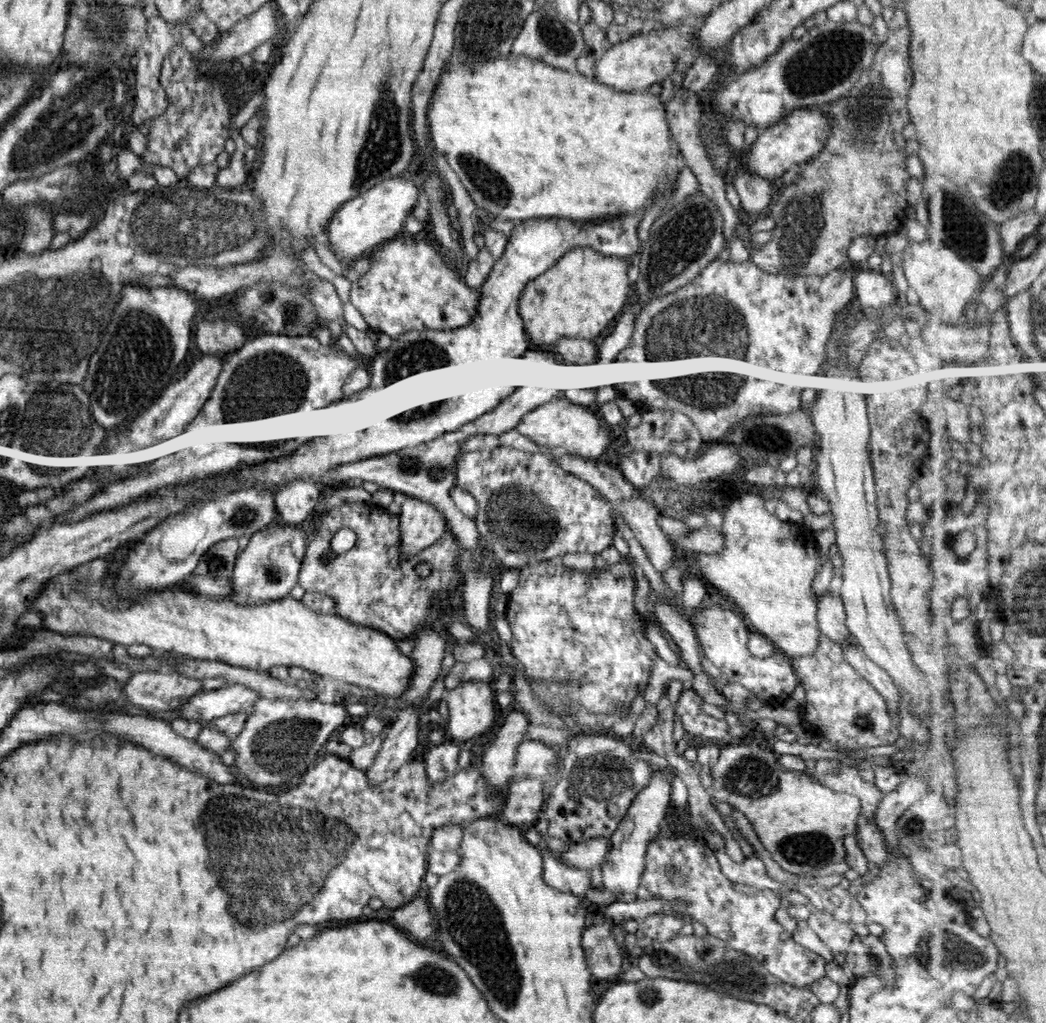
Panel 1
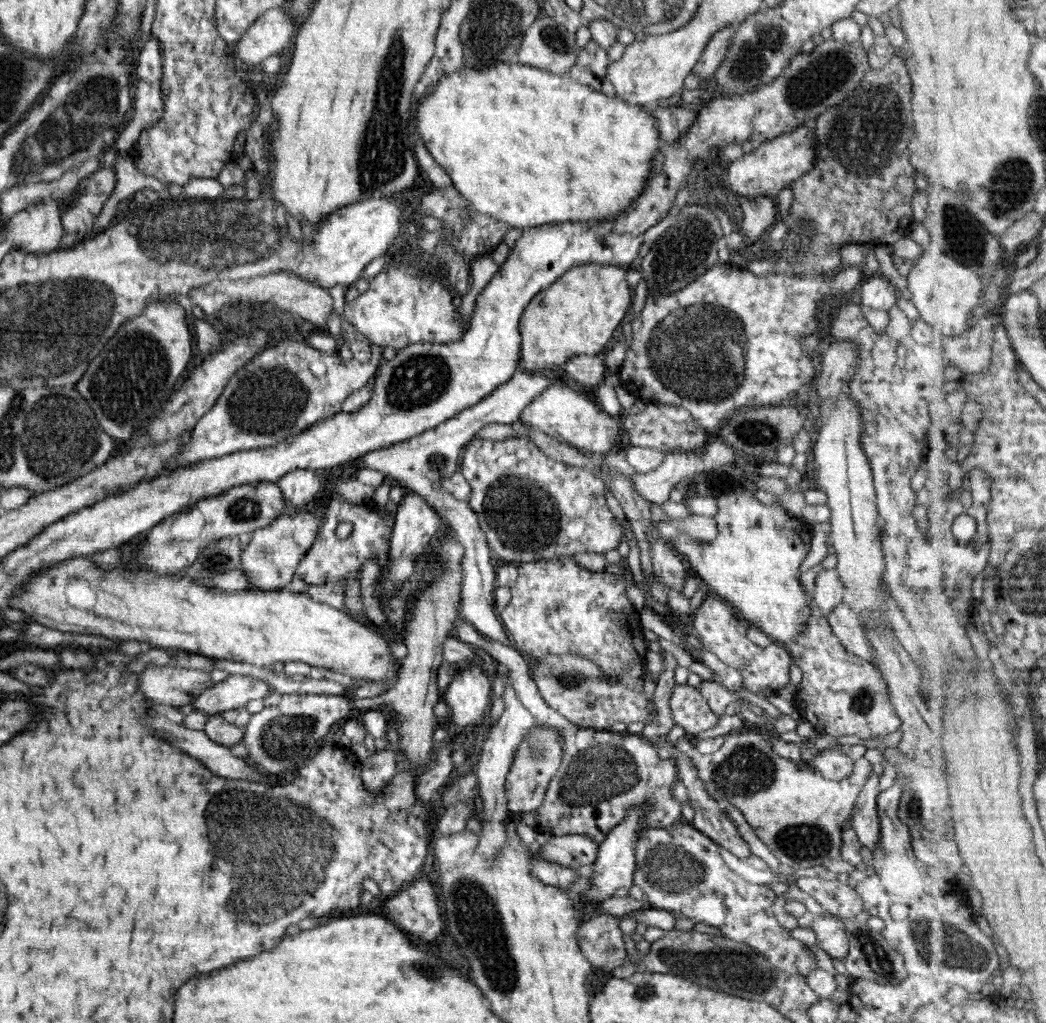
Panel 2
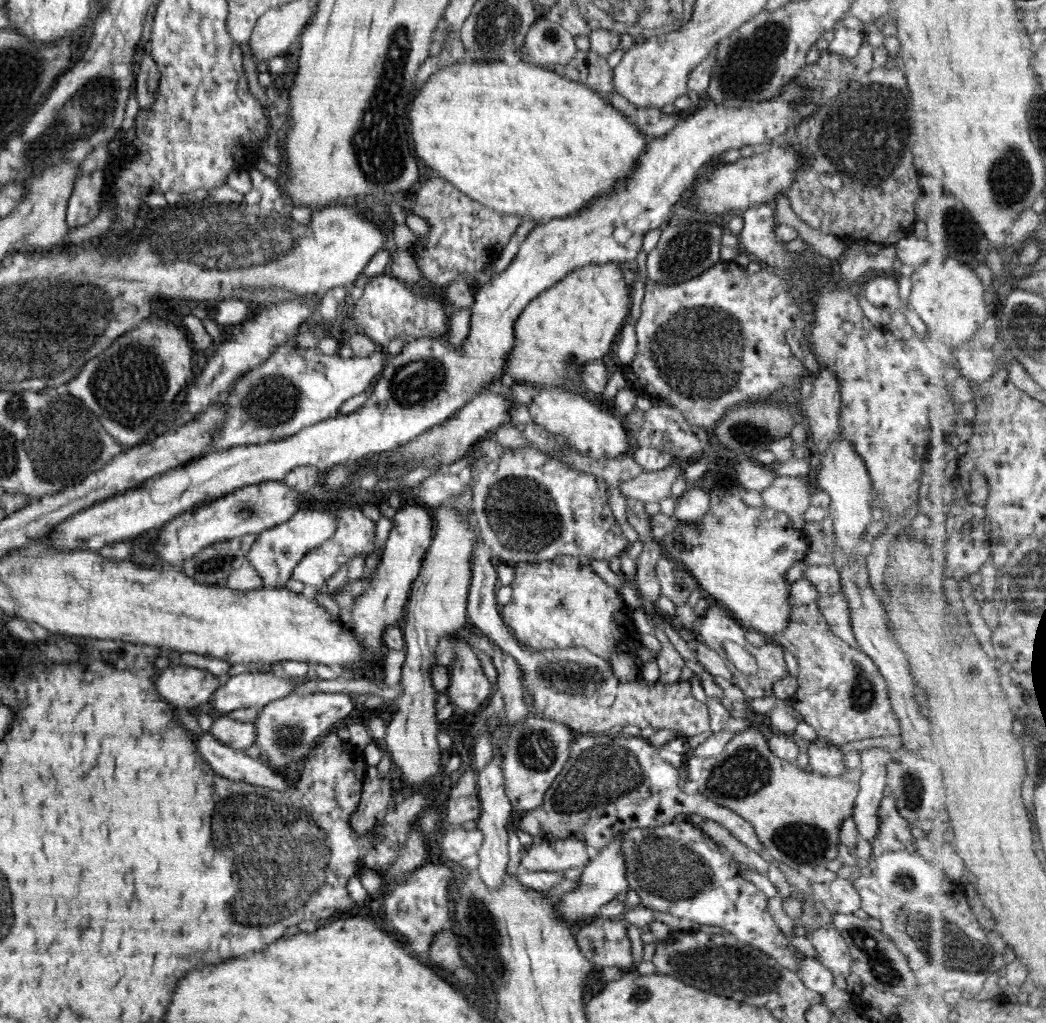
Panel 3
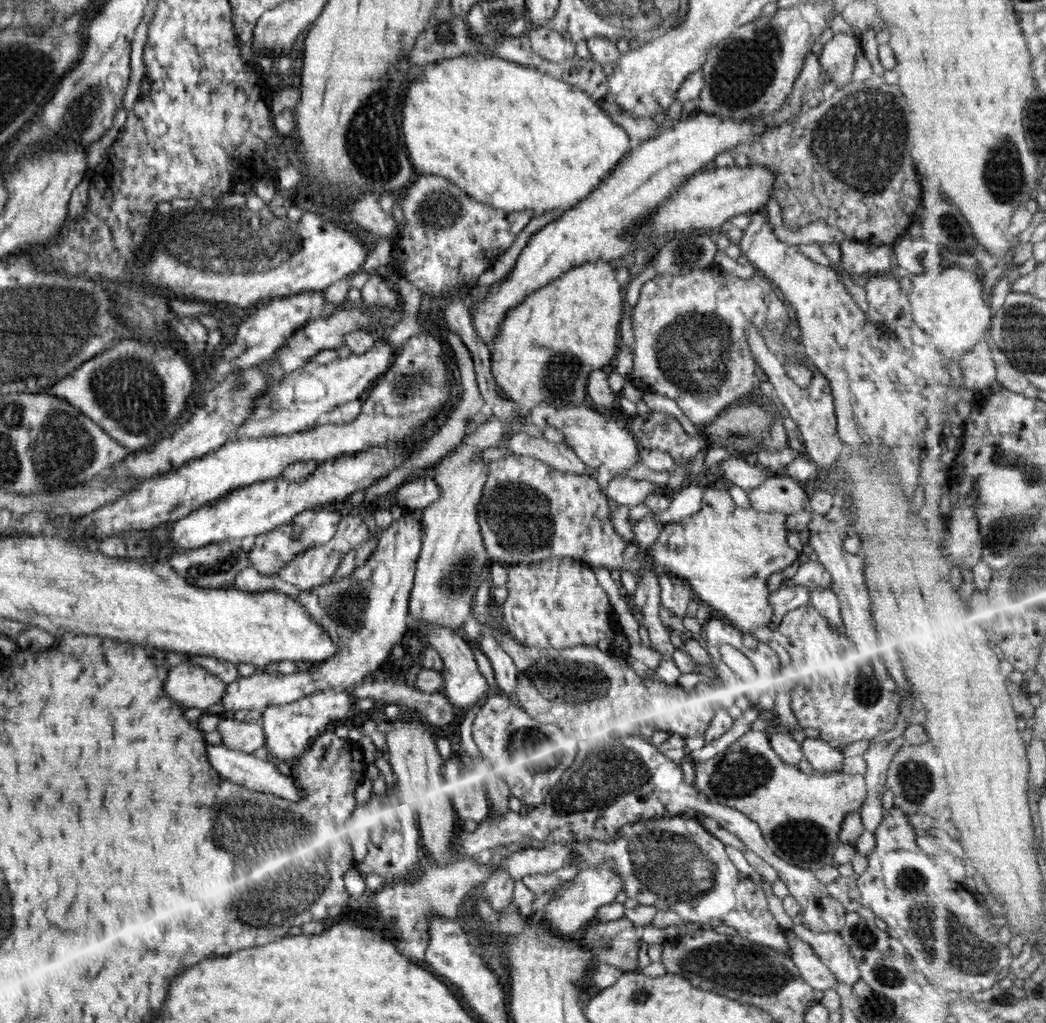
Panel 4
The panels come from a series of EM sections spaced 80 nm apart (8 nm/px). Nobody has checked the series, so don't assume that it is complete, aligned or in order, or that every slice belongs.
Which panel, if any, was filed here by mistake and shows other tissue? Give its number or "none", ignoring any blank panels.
none

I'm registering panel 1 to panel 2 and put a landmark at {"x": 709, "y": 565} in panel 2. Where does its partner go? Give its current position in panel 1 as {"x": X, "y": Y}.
{"x": 710, "y": 573}

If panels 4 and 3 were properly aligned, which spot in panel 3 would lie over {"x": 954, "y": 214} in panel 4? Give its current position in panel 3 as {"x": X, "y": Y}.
{"x": 958, "y": 212}

